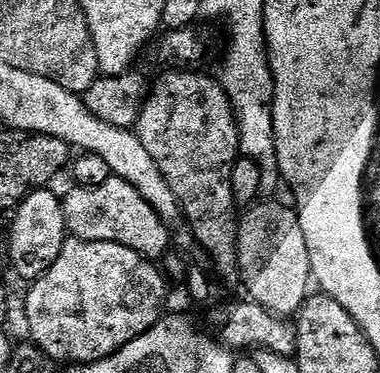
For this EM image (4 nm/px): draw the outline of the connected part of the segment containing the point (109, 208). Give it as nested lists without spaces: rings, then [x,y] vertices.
[[[112,176],[100,186],[76,185],[74,189],[61,198],[70,237],[121,244],[152,260],[162,259],[168,253],[173,242],[172,231],[166,222],[160,220],[159,213],[145,200],[145,196],[133,188],[133,184]]]

